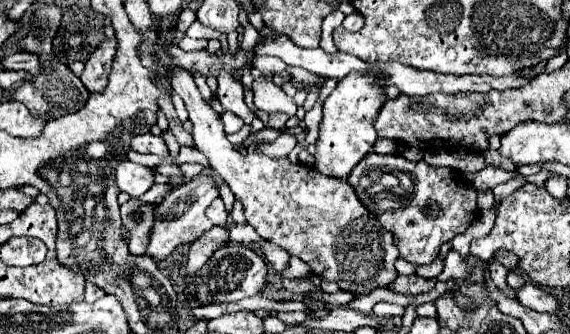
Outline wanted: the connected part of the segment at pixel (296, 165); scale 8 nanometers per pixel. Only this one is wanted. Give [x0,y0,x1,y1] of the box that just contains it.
[172,70,398,296]

